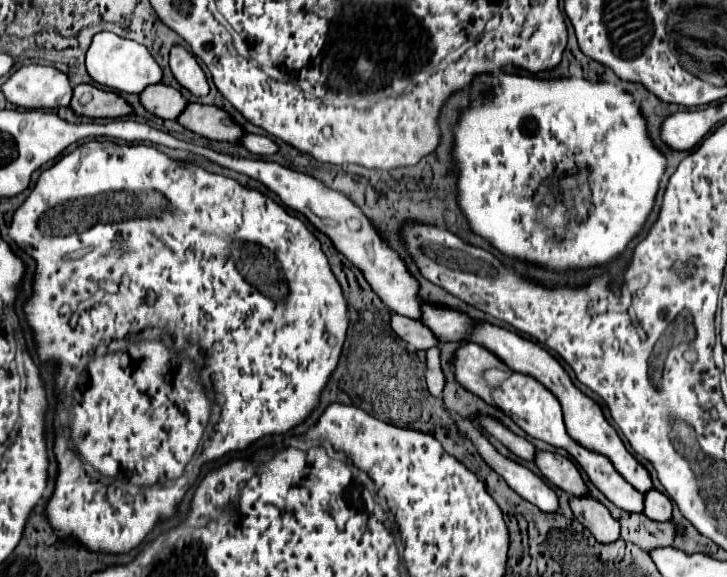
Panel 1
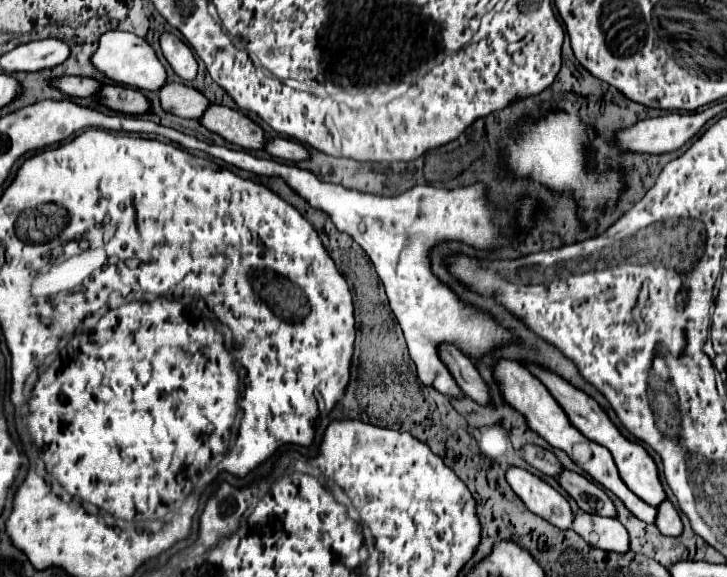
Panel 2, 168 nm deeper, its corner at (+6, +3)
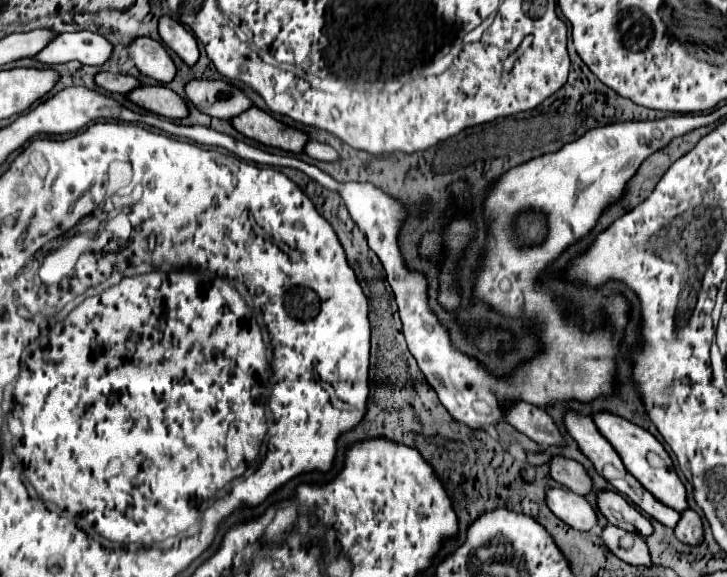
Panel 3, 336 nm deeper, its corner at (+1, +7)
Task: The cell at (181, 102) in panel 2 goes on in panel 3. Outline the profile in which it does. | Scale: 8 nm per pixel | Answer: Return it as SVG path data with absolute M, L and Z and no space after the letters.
M195 79L185 87L187 99L205 115L233 119L253 107L253 101L235 83L227 79Z

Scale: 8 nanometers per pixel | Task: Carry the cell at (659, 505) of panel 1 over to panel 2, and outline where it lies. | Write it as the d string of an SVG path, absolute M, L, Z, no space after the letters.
M662 501L662 505L656 507L656 527L660 529L662 535L680 535L682 533L682 521L678 511L672 507L670 501Z

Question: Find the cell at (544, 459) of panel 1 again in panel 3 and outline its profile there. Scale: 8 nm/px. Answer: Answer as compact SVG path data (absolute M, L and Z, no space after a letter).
M601 491L597 505L599 505L599 511L609 519L611 525L637 533L641 537L649 537L649 533L653 533L651 519L643 515L639 509L635 509L633 505L629 505L619 493Z

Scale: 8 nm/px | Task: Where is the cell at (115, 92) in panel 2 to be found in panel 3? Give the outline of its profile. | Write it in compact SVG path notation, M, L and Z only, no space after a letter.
M139 87L133 89L129 97L133 103L147 111L153 111L155 115L163 115L169 119L183 119L189 115L187 101L167 87Z

